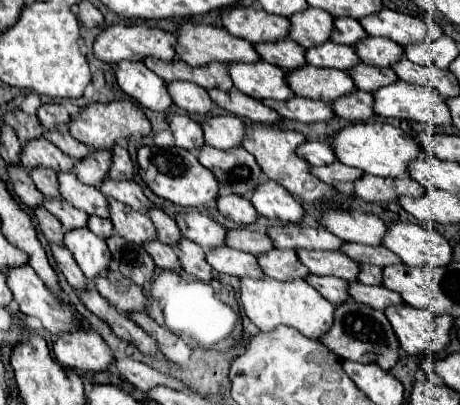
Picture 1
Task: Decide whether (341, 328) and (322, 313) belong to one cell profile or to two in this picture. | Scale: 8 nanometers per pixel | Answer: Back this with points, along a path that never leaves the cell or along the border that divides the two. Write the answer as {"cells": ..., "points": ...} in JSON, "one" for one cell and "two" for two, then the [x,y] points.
{"cells":"two","points":[[319,340],[319,338],[322,335],[324,335],[324,333],[327,333],[330,330],[330,327],[332,326],[335,306]]}

